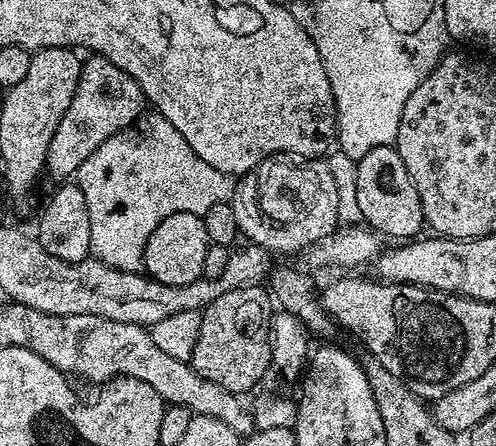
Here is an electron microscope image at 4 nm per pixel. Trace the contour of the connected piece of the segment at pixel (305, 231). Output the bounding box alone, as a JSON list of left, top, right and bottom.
[243,159,338,253]

